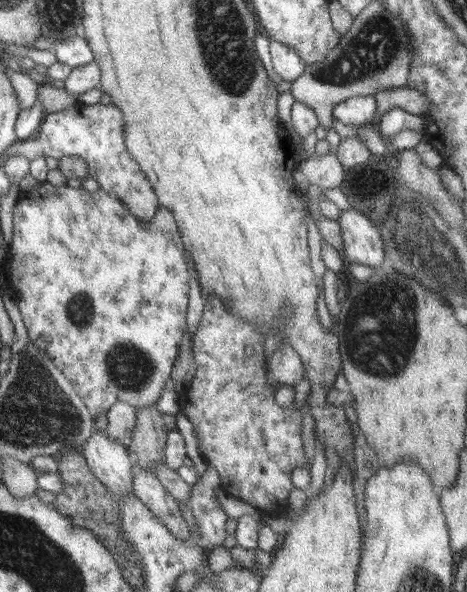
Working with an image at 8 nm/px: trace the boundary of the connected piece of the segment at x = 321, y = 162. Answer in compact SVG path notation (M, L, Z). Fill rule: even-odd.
M331 148L324 156L302 160L297 165L295 181L302 190L306 191L311 184L316 184L323 191L338 188L342 184L346 168L338 160L336 152L336 148Z

